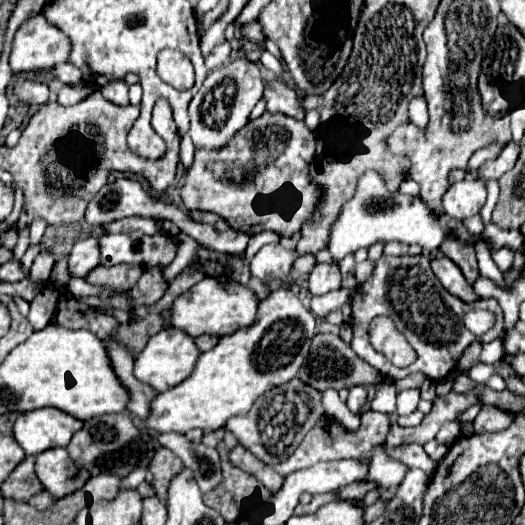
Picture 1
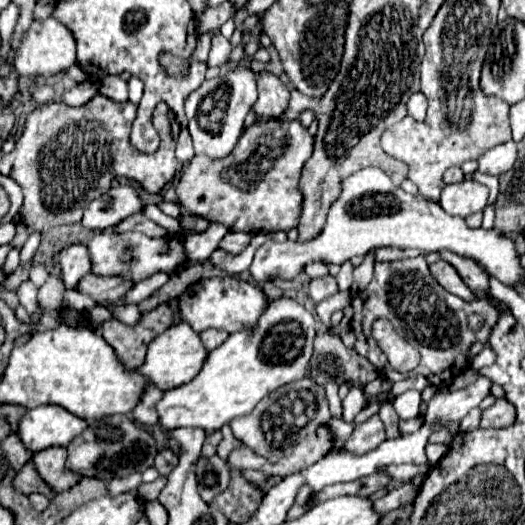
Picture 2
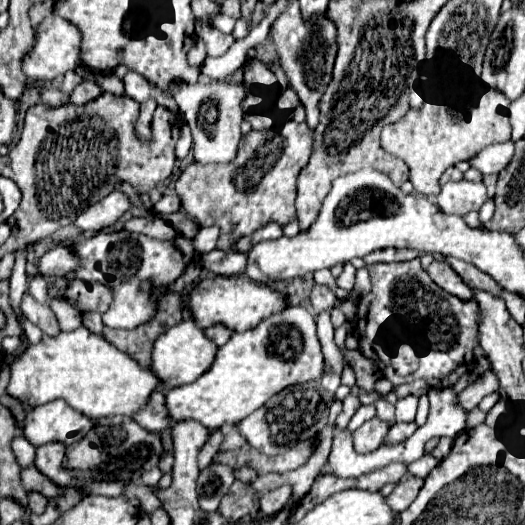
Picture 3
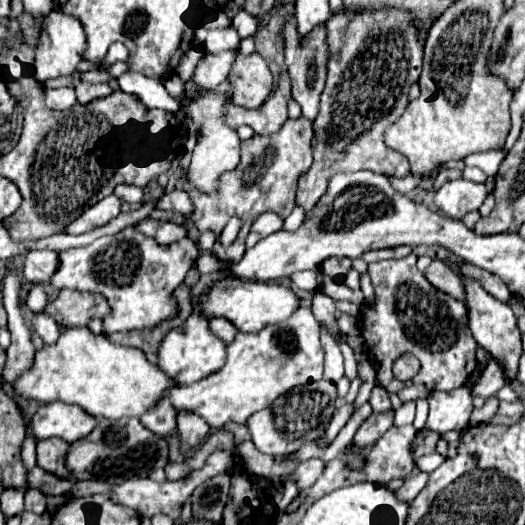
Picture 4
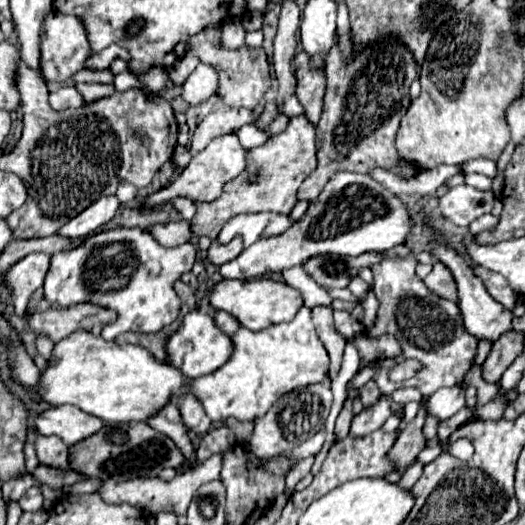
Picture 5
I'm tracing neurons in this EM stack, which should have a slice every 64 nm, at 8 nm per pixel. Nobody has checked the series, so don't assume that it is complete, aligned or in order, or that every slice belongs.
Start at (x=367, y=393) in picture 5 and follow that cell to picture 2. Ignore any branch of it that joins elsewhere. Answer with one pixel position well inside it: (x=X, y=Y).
(x=389, y=416)

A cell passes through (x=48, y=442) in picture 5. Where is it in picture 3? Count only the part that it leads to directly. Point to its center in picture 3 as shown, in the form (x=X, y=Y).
(x=49, y=460)

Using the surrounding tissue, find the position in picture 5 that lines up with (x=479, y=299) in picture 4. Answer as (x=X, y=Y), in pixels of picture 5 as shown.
(x=481, y=300)

